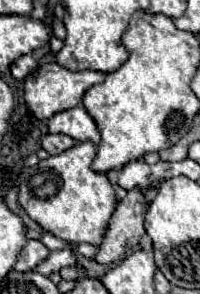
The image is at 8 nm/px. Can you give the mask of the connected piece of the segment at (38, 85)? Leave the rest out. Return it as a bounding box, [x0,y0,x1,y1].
[25,60,105,120]

